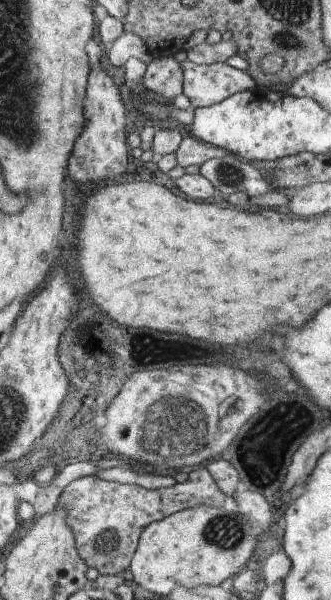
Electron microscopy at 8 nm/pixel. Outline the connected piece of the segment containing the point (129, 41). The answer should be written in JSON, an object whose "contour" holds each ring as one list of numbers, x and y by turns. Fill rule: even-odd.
{"contour":[[123,32,106,48,108,51,106,55,115,67,122,66,130,57,136,57,136,59,147,65,153,59,142,39,131,32]]}

